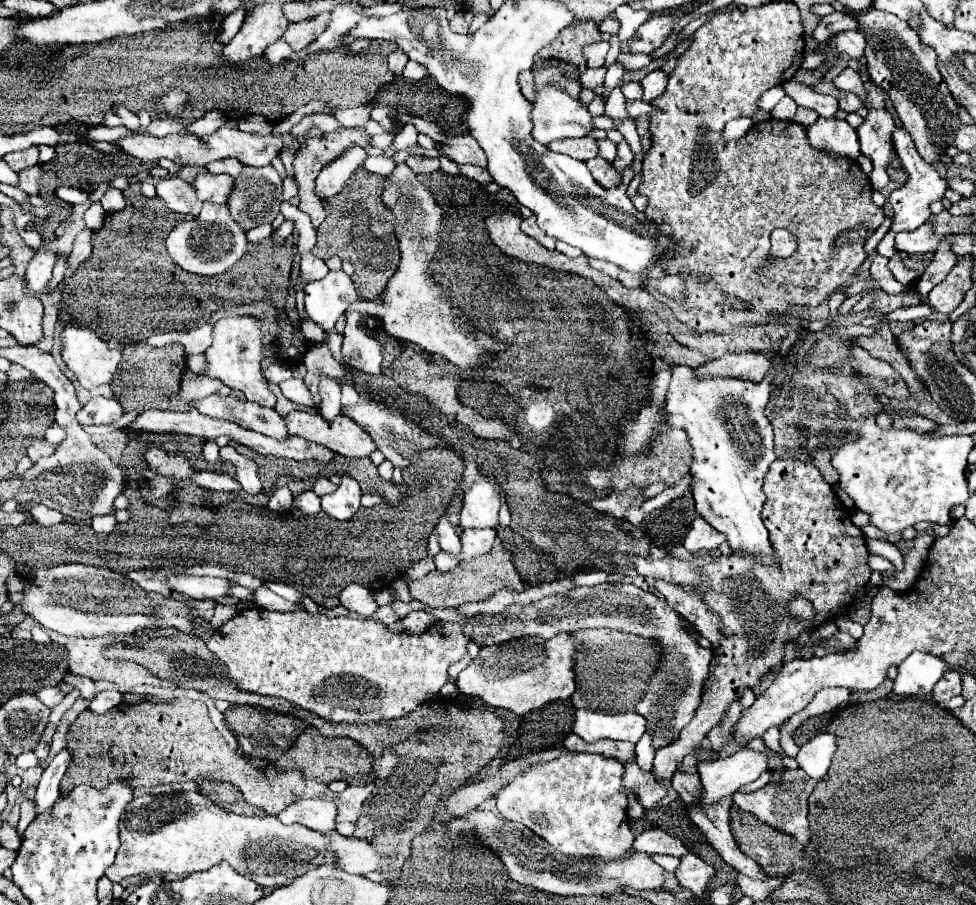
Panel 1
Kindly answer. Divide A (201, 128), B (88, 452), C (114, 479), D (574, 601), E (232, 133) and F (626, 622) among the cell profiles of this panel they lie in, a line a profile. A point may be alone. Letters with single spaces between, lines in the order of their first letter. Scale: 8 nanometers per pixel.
A
B C
D F
E

